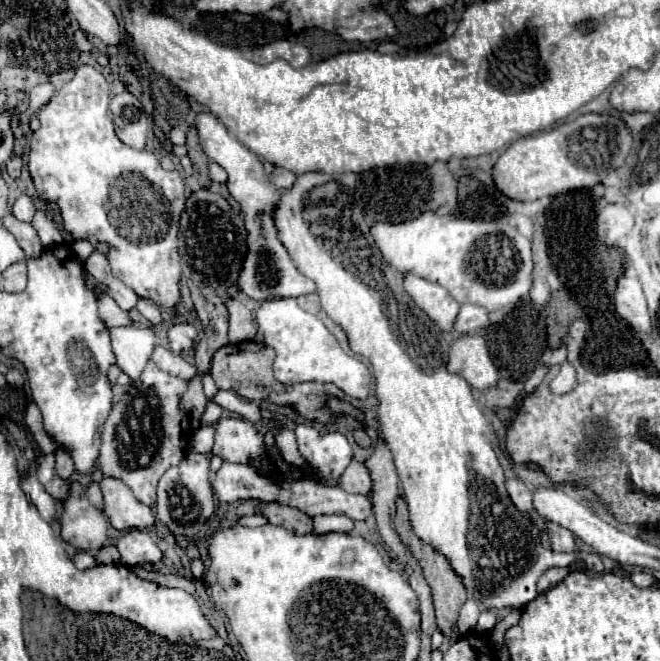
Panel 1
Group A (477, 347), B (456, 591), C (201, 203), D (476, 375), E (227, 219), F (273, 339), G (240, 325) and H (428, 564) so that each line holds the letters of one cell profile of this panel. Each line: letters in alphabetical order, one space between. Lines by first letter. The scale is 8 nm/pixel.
A D
B H
C E
F
G

